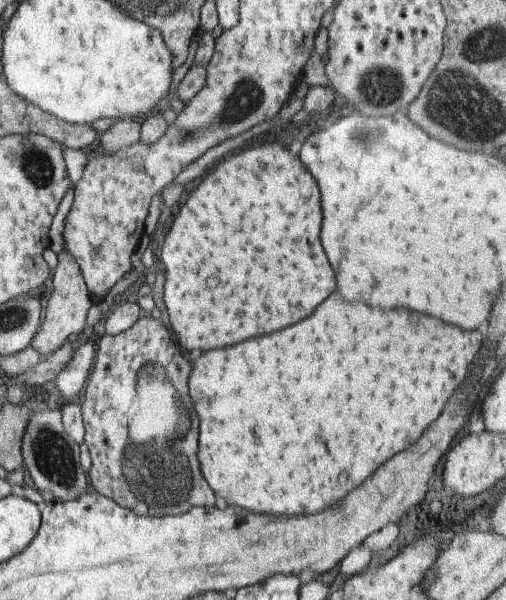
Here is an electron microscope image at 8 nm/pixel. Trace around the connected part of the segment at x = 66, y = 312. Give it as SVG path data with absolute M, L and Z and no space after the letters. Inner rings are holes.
M64 248L58 253L57 258L58 264L52 278L54 289L50 299L48 299L48 305L46 305L46 315L44 315L44 321L42 321L39 330L31 342L32 348L37 353L44 354L45 356L63 347L66 341L68 341L67 338L69 335L87 331L87 318L92 305L90 291L86 287L86 281L82 277L80 265L76 263L74 255L68 249Z

